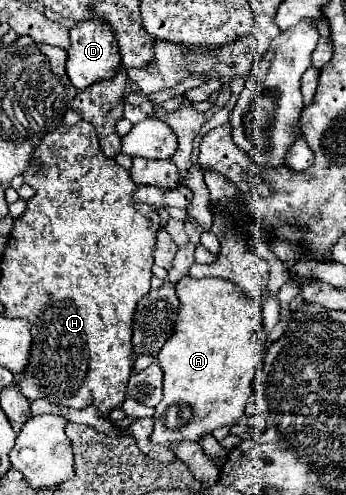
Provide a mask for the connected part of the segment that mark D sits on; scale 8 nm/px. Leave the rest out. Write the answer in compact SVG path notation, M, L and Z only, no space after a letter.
M83 20L77 22L71 30L71 48L67 56L67 76L77 90L85 90L89 84L97 80L107 80L115 76L115 68L119 66L119 46L115 40L113 28L105 20Z

